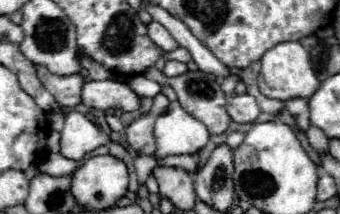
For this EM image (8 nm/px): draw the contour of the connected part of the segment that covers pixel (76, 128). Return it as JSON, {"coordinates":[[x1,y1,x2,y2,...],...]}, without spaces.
{"coordinates":[[68,112,60,132,60,154,70,160,84,160,92,150,110,142,110,136,90,122,82,112]]}

